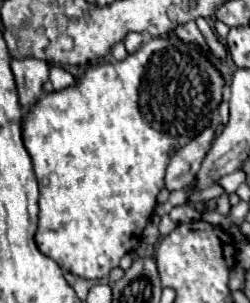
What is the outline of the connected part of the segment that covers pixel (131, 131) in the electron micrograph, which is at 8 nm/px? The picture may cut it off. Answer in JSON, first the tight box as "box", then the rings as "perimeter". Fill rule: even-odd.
{"box":[23,36,225,280],"perimeter":[[[173,36],[169,38],[151,38],[141,44],[141,48],[133,54],[129,54],[121,62],[99,62],[91,64],[85,74],[77,80],[75,86],[69,86],[59,92],[43,94],[39,102],[33,106],[33,110],[27,114],[25,124],[23,124],[23,142],[33,158],[33,170],[39,182],[39,230],[35,236],[35,242],[39,250],[47,256],[51,256],[61,268],[67,268],[69,272],[95,280],[95,278],[107,278],[109,270],[119,266],[119,260],[131,252],[139,242],[141,242],[141,232],[155,212],[157,206],[157,194],[164,187],[164,177],[167,168],[167,162],[171,160],[171,154],[179,150],[179,146],[185,146],[195,138],[195,134],[201,134],[207,126],[213,124],[213,118],[217,114],[219,102],[223,102],[223,92],[225,92],[225,78],[221,72],[209,62],[209,58],[197,50],[197,46],[187,44],[183,40],[177,40]]]}

